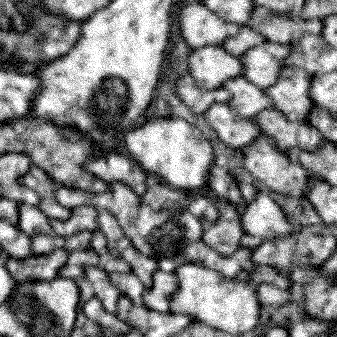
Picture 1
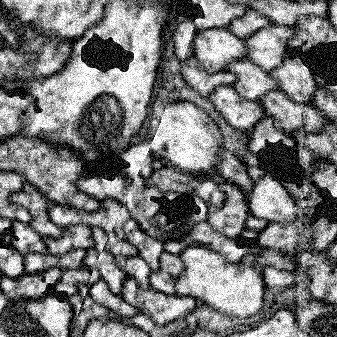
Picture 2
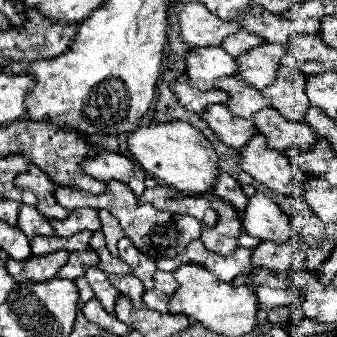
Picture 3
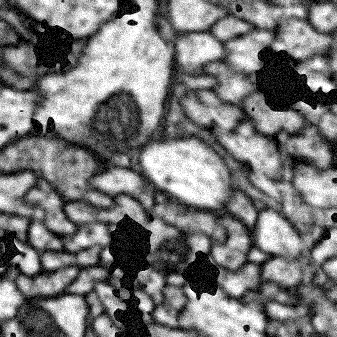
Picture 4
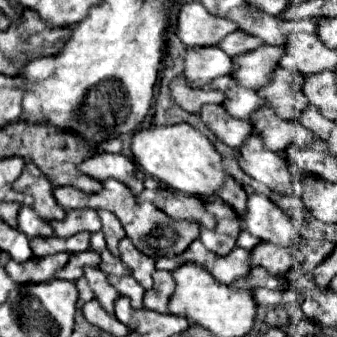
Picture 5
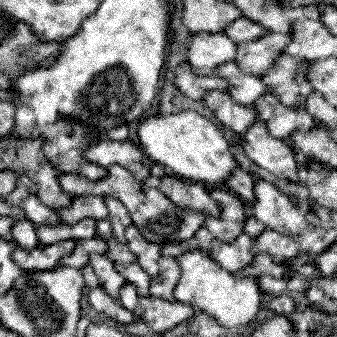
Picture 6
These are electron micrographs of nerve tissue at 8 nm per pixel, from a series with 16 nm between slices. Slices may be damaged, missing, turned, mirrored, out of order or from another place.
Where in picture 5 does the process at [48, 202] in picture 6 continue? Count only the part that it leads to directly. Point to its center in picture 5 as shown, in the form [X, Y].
[33, 182]

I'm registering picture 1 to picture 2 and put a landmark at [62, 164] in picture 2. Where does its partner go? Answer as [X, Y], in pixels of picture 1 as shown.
[68, 146]

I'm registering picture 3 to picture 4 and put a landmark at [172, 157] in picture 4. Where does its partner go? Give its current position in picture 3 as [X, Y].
[162, 142]

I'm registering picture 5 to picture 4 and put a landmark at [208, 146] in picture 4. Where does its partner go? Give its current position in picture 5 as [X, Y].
[198, 131]

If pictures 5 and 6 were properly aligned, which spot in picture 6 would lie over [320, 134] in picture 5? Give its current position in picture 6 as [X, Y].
[326, 121]

